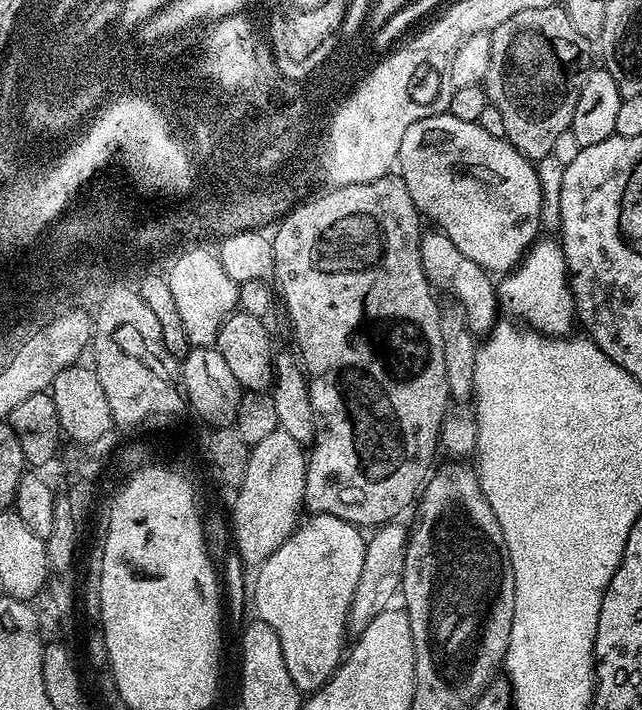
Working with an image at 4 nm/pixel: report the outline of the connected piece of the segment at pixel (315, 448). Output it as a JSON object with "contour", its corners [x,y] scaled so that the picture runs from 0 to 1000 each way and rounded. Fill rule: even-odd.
{"contour":[[[607,245],[607,259],[595,259],[595,251],[564,256],[551,262],[533,262],[505,268],[488,282],[463,286],[461,292],[435,311],[430,328],[422,328],[424,356],[427,358],[427,400],[433,417],[449,432],[455,462],[461,466],[461,485],[467,489],[466,506],[477,520],[483,566],[492,590],[492,618],[483,627],[478,644],[477,685],[474,686],[474,715],[481,723],[514,724],[556,741],[579,738],[590,741],[606,732],[628,728],[636,714],[650,708],[651,700],[674,663],[673,646],[682,638],[685,601],[701,575],[698,539],[695,538],[695,504],[688,499],[688,459],[685,458],[687,430],[679,430],[673,418],[674,401],[657,380],[654,362],[656,300],[650,299],[639,279],[639,268],[628,248]]]}

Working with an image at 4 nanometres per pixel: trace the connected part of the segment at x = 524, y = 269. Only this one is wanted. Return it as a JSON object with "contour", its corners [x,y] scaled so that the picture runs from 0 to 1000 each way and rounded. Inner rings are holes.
{"contour":[[[871,337],[841,338],[816,361],[816,368],[776,400],[776,428],[793,446],[850,473],[879,476],[899,455],[897,428],[885,401],[885,376]]]}

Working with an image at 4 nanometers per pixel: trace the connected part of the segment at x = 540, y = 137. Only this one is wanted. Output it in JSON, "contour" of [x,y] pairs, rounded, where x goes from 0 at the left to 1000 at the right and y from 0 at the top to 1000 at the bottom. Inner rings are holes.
{"contour":[[[872,8],[813,14],[801,20],[801,25],[788,25],[782,37],[768,39],[763,49],[763,99],[757,99],[751,120],[760,144],[782,159],[788,177],[785,196],[794,199],[819,224],[843,228],[889,182],[894,149],[900,149],[910,107],[924,89],[922,73],[916,69],[919,56],[896,41],[880,13]]]}

